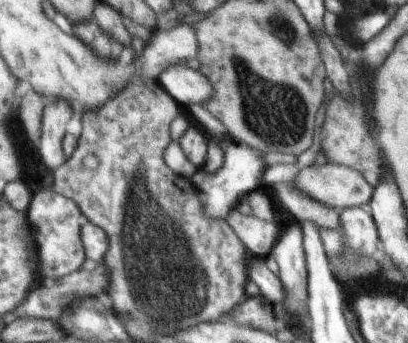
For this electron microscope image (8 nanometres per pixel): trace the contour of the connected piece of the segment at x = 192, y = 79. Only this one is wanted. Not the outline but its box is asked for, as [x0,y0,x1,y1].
[156,63,215,107]

